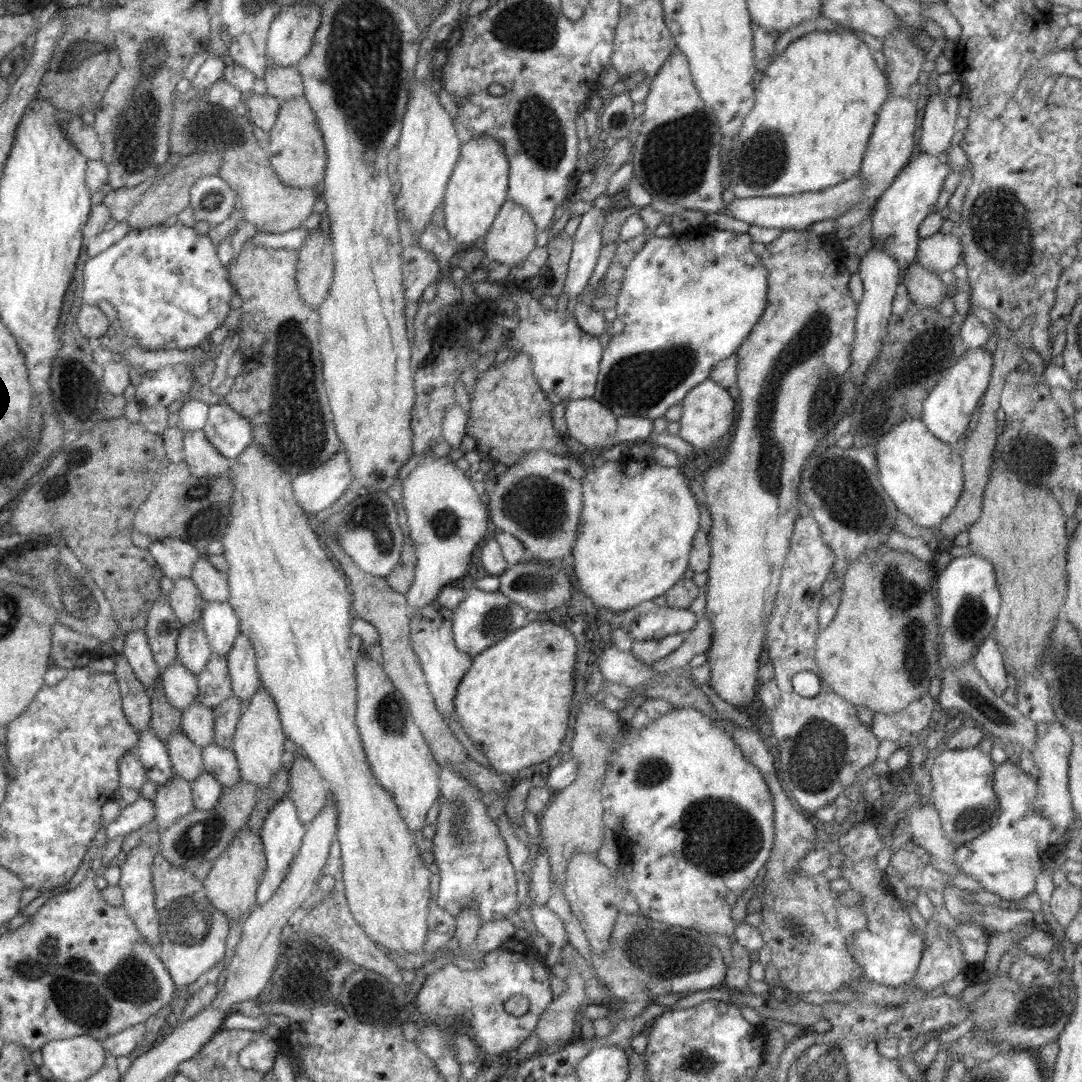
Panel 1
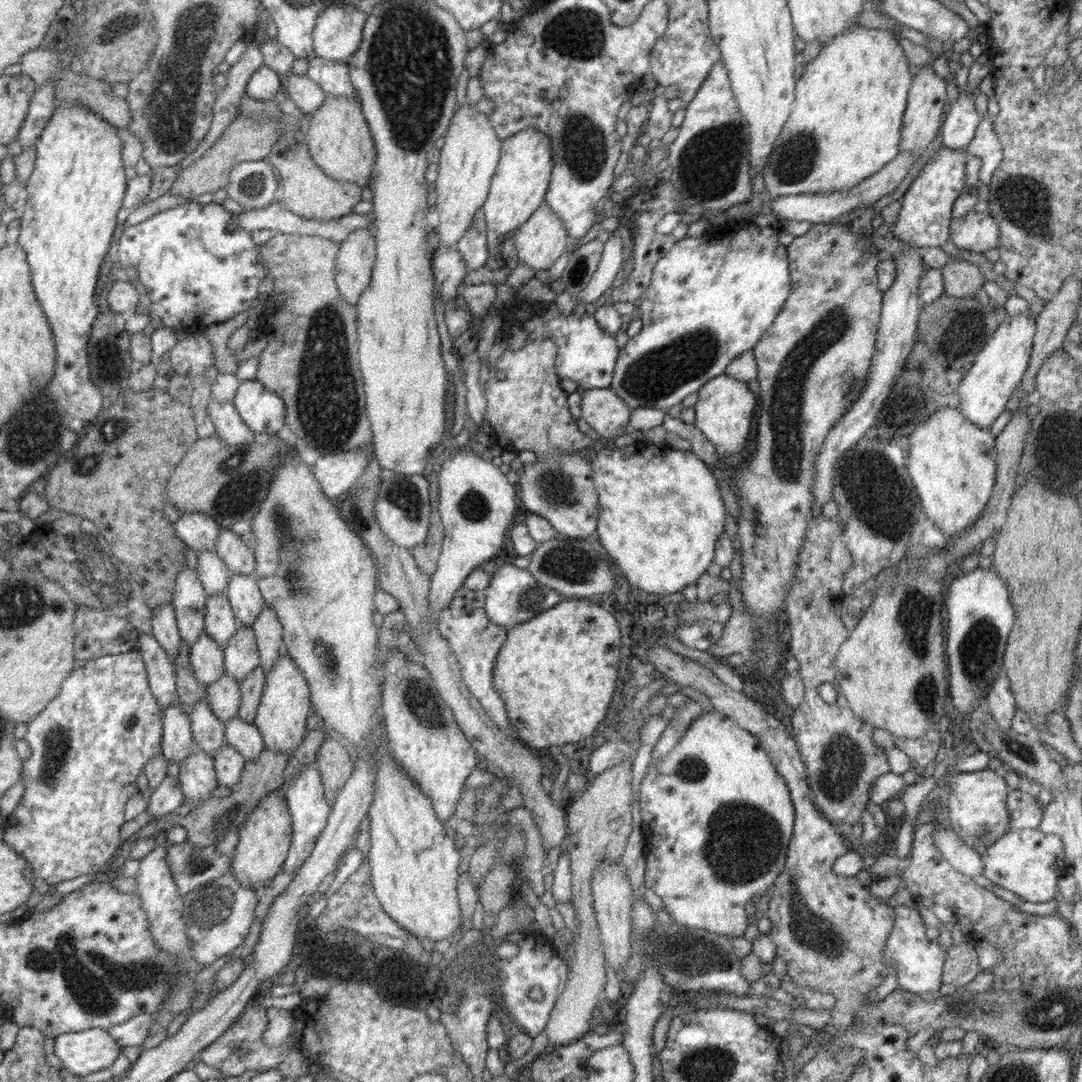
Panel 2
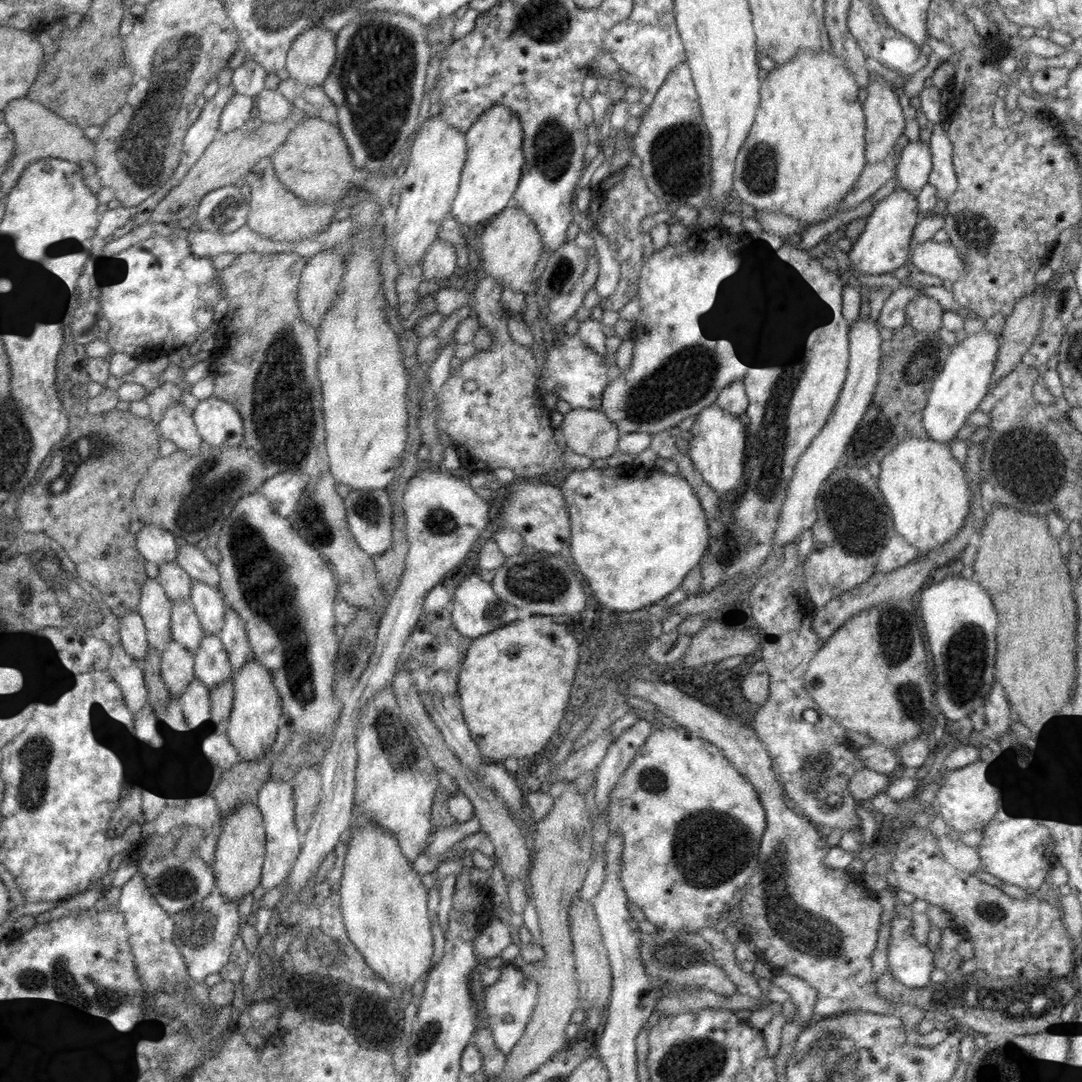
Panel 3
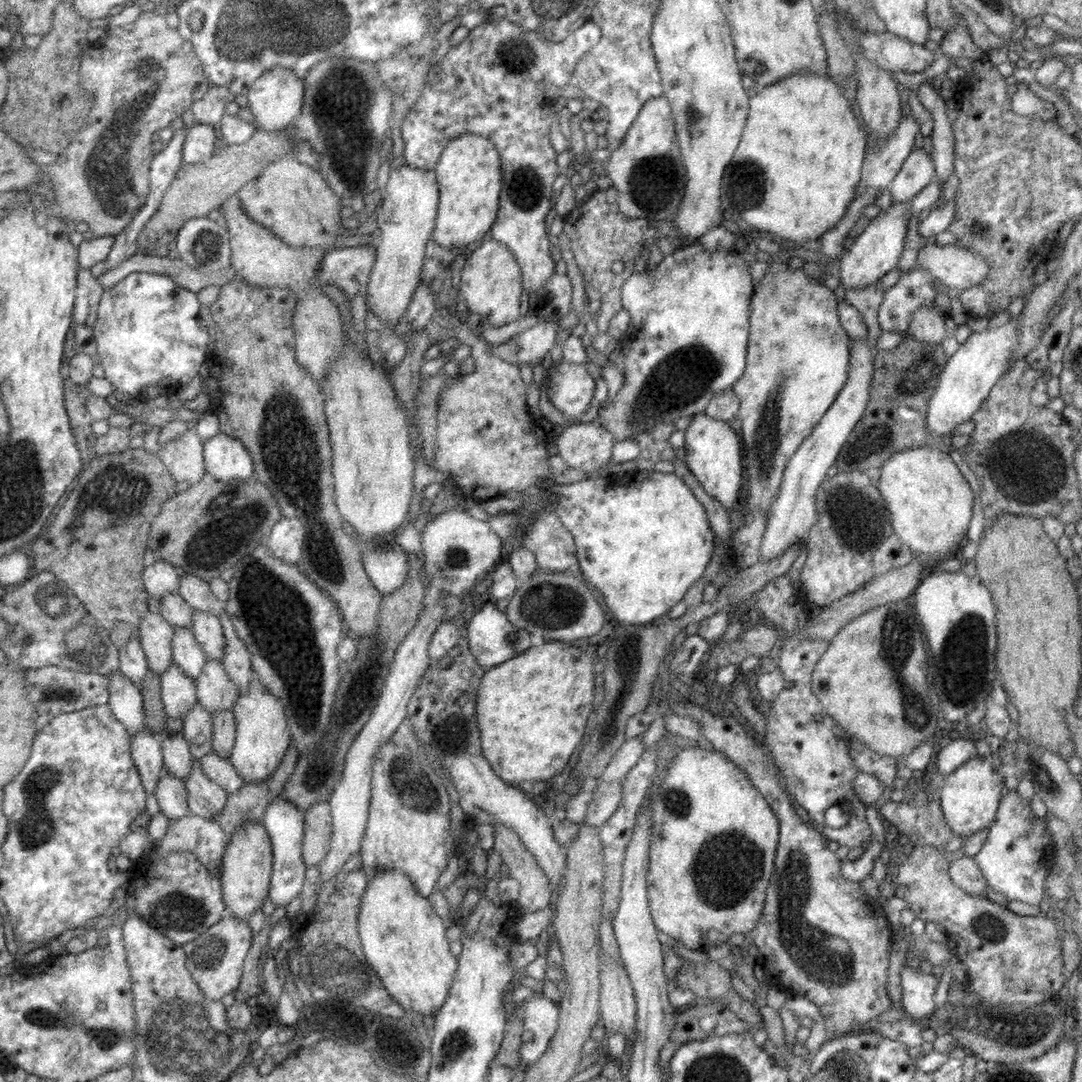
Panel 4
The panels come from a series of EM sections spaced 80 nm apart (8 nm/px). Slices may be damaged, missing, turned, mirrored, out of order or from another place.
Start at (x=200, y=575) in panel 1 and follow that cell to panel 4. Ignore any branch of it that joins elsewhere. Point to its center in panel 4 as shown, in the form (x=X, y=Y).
(x=196, y=592)

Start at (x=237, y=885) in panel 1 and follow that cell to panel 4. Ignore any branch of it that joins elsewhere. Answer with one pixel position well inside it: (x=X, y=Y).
(x=246, y=871)

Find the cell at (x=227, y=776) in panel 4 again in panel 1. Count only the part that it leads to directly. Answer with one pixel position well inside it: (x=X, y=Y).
(x=220, y=762)

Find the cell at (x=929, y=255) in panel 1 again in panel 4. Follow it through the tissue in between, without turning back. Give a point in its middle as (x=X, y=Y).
(x=955, y=266)

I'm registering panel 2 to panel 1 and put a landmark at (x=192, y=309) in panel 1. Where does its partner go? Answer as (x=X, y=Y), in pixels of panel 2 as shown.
(x=225, y=286)

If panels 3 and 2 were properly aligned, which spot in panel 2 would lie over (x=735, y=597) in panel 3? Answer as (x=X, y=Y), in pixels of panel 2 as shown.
(x=767, y=578)

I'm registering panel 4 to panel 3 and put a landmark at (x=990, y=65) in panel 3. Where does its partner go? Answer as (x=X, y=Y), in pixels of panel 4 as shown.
(x=994, y=55)

